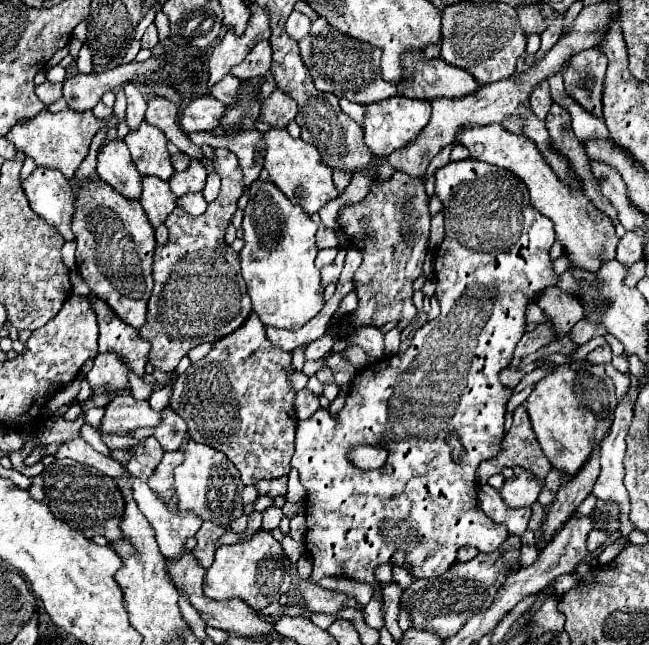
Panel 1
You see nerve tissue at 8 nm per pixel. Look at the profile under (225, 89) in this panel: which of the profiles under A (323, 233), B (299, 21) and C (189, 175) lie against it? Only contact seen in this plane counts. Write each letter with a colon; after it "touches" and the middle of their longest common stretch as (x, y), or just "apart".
A: apart
B: apart
C: apart

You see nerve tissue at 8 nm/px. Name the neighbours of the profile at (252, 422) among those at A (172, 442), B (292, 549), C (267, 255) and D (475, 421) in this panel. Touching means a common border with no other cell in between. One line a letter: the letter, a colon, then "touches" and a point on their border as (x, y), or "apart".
A: touches (181, 418)
B: apart
C: touches (259, 318)
D: touches (294, 444)

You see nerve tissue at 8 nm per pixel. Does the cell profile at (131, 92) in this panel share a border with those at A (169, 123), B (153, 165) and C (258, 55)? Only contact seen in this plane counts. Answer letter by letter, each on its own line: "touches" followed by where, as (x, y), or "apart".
A: touches (145, 109)
B: touches (138, 128)
C: apart

